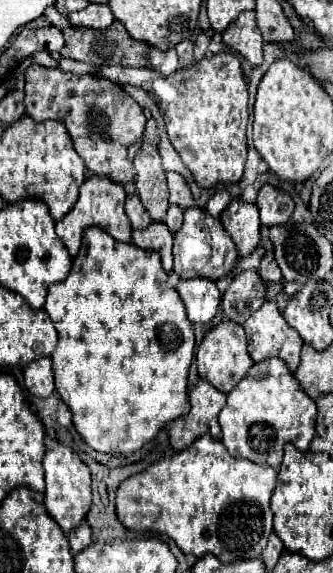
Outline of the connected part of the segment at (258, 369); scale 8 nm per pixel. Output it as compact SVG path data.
M278 357L254 363L248 371L248 375L234 387L232 393L228 393L228 403L220 411L220 427L222 427L222 443L234 457L244 457L254 463L270 465L274 469L282 463L282 449L286 443L292 443L300 451L308 451L310 441L314 437L314 423L316 423L316 403L304 393L300 383L296 381L294 373L286 367L284 361Z

